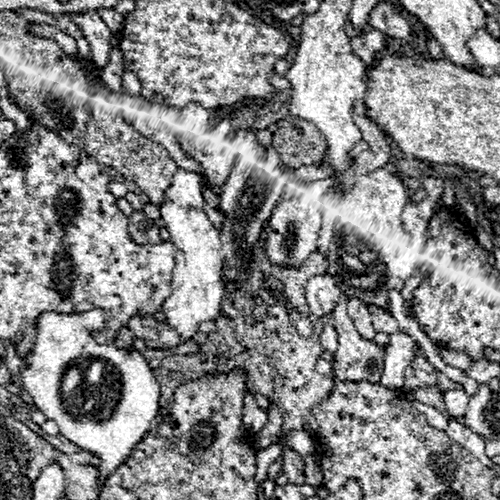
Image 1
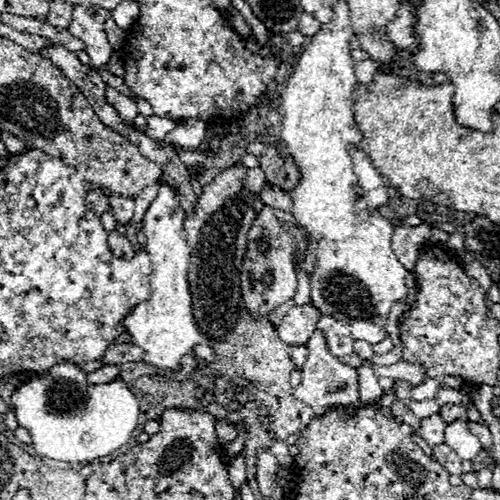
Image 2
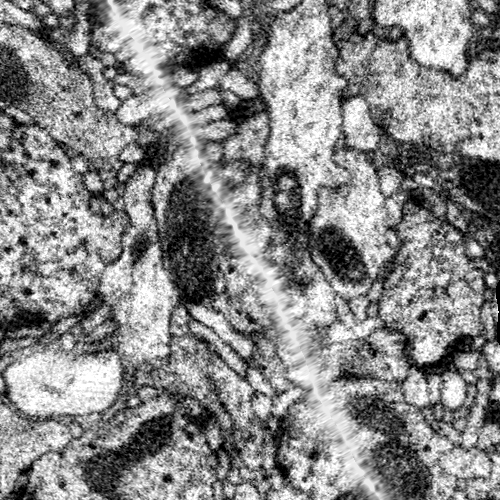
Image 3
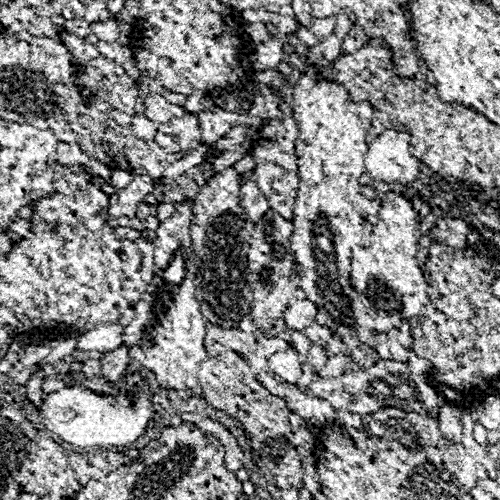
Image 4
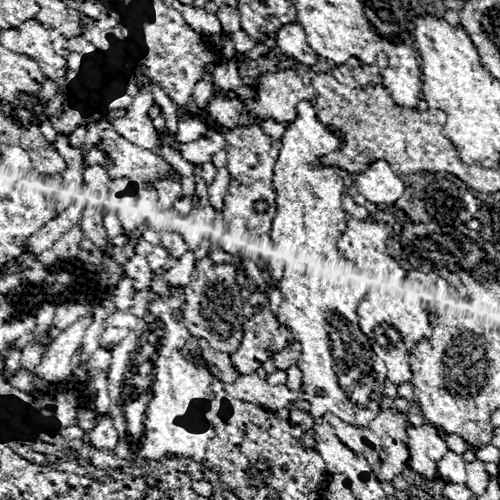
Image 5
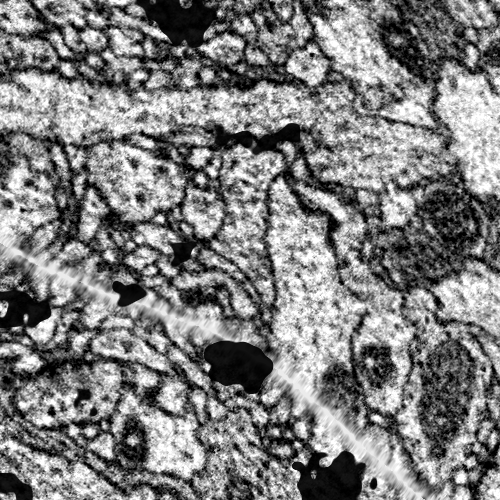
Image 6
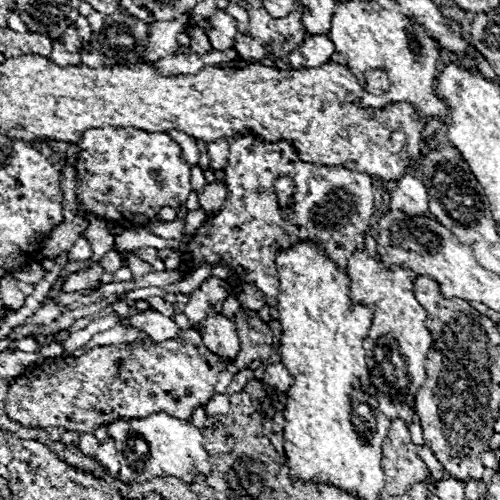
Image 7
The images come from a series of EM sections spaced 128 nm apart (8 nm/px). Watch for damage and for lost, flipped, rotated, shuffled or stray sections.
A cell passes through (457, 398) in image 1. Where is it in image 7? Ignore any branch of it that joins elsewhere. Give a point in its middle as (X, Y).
(452, 494)

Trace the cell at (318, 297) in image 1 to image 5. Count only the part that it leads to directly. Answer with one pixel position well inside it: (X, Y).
(291, 354)

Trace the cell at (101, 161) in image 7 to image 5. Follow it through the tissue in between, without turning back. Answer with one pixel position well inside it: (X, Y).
(128, 160)

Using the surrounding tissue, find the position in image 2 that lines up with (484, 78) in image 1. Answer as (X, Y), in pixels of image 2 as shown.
(488, 106)

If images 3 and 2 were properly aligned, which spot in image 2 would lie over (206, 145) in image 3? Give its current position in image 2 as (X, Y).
(238, 195)

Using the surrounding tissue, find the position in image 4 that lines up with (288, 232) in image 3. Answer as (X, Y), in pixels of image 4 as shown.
(324, 265)

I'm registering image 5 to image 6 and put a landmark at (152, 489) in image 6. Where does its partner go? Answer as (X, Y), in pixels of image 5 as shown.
(156, 494)

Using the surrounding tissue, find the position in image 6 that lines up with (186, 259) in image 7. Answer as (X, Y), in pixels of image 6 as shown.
(175, 274)

